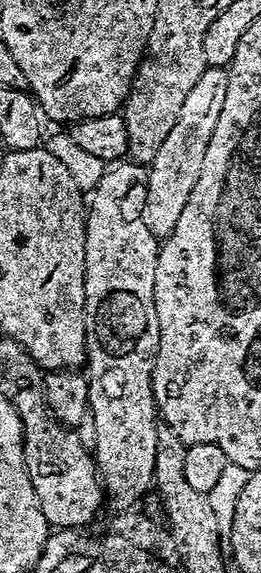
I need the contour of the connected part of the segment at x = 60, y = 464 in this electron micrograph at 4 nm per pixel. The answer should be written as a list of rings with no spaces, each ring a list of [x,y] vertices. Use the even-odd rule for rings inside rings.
[[[47,405],[19,406],[16,410],[24,425],[24,463],[28,469],[30,480],[34,484],[34,492],[38,496],[38,504],[42,508],[42,516],[46,516],[49,527],[61,530],[84,528],[87,522],[96,518],[100,505],[106,502],[103,485],[100,481],[100,472],[96,469],[96,459],[84,447],[75,429],[62,426],[52,417]]]

